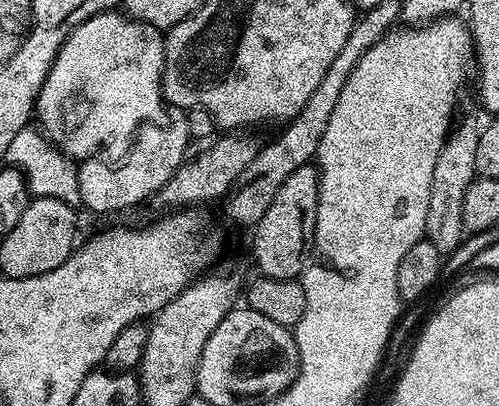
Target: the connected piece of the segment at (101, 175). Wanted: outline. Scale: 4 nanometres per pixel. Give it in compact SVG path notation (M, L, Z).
M178 118L171 124L166 123L142 125L138 129L136 142L130 145L130 151L117 162L110 163L102 158L85 161L78 174L81 203L87 204L94 212L122 212L125 208L144 203L149 196L150 199L157 197L161 188L174 177L176 170L187 159L186 143L192 140L188 122L184 118Z

